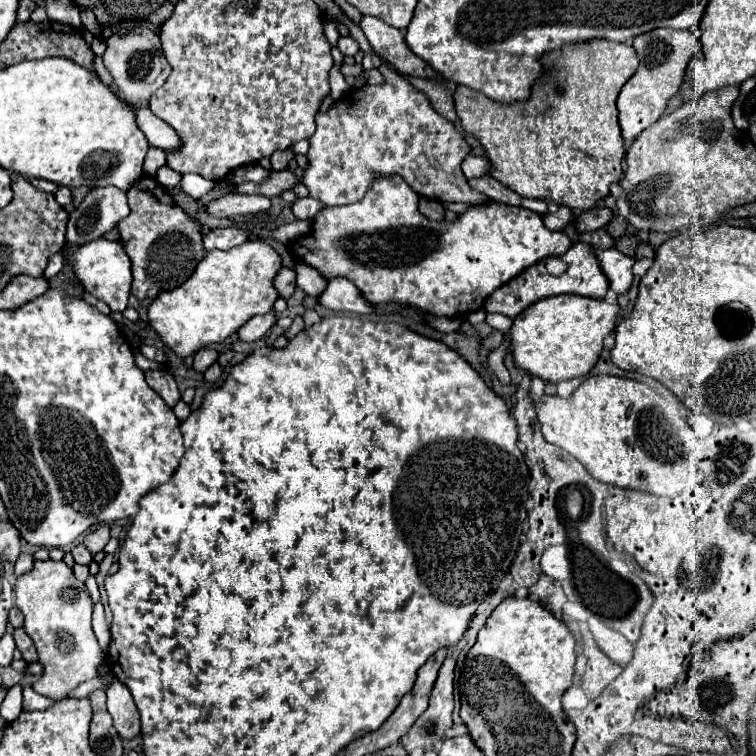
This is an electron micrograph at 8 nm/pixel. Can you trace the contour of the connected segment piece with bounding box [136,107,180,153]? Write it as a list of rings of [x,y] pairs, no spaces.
[[[148,107],[136,109],[136,123],[152,147],[160,147],[168,153],[180,147],[176,131],[170,125],[166,125],[162,119],[158,119]]]

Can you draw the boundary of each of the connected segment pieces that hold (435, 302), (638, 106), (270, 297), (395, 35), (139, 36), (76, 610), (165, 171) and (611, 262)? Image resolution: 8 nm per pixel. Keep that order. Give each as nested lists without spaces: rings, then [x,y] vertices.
[[[386,175],[372,181],[362,201],[322,209],[314,219],[312,233],[296,239],[292,245],[292,253],[298,261],[304,261],[306,265],[318,269],[326,279],[338,275],[350,279],[368,303],[378,305],[396,301],[408,305],[408,317],[418,319],[414,307],[440,317],[458,317],[478,311],[486,297],[490,297],[498,287],[528,269],[528,265],[536,265],[548,257],[564,255],[570,245],[572,243],[568,235],[546,229],[538,213],[502,203],[470,207],[452,223],[430,221],[418,211],[418,195],[414,193],[414,189],[404,183],[400,175]]]
[[[654,29],[650,33],[642,33],[634,39],[634,47],[638,49],[640,65],[636,73],[628,79],[618,95],[618,111],[620,111],[620,129],[626,141],[626,147],[652,123],[656,123],[668,101],[680,91],[686,79],[686,71],[690,61],[702,53],[702,43],[692,31],[674,31],[674,29]]]
[[[250,239],[238,247],[232,247],[228,251],[208,251],[200,265],[196,265],[192,277],[176,287],[174,291],[160,293],[154,303],[148,307],[148,321],[150,327],[160,335],[160,339],[178,355],[188,357],[196,353],[202,347],[208,347],[212,343],[224,341],[228,335],[236,333],[250,317],[254,315],[266,315],[272,311],[274,301],[280,297],[274,287],[274,279],[278,271],[282,269],[280,255],[262,239]]]
[[[362,17],[360,27],[366,39],[370,41],[372,49],[376,51],[376,55],[392,63],[396,71],[414,77],[430,77],[430,79],[436,77],[436,71],[410,51],[400,29],[394,29],[376,17]]]
[[[136,25],[132,33],[114,33],[110,39],[106,39],[106,53],[104,53],[104,65],[110,71],[118,93],[128,101],[132,107],[136,107],[142,101],[148,101],[168,79],[170,65],[160,53],[160,39],[158,33],[154,33],[148,25]]]
[[[52,559],[34,561],[34,569],[18,577],[14,585],[14,595],[16,595],[16,607],[24,613],[24,629],[32,637],[38,651],[38,662],[44,665],[44,677],[32,685],[36,693],[52,699],[62,699],[72,689],[76,689],[82,681],[98,677],[104,665],[104,653],[98,647],[96,637],[92,633],[92,625],[90,625],[92,601],[84,583],[74,577],[72,569],[64,561],[52,561]]]
[[[164,165],[164,167],[156,173],[156,179],[158,179],[162,185],[166,185],[166,187],[176,187],[176,185],[180,183],[182,175],[176,173],[174,169],[170,169],[168,165]]]
[[[596,249],[598,261],[602,265],[602,271],[606,273],[608,281],[610,281],[610,289],[614,293],[624,293],[630,289],[632,285],[632,265],[636,263],[636,259],[620,253],[618,249]]]

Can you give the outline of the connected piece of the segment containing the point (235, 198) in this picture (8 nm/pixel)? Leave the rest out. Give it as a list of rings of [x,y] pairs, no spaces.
[[[234,193],[228,197],[222,197],[206,207],[206,211],[214,217],[230,217],[234,219],[236,215],[252,215],[266,211],[270,207],[270,199],[264,195],[244,195],[244,193]]]

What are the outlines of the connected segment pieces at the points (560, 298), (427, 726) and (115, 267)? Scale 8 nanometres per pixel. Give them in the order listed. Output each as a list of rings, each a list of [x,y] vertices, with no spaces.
[[[554,295],[532,303],[514,319],[510,331],[516,365],[550,383],[586,377],[598,361],[604,339],[616,329],[618,311],[618,303],[588,299],[582,295]]]
[[[446,657],[444,665],[440,667],[438,679],[434,683],[434,691],[430,695],[428,709],[416,719],[416,723],[410,727],[410,731],[400,739],[400,745],[404,747],[404,751],[408,755],[414,749],[422,749],[422,751],[434,749],[444,739],[446,729],[452,727],[454,667],[456,667],[456,661]]]
[[[94,239],[84,245],[68,245],[64,249],[68,253],[68,263],[72,267],[74,277],[80,281],[86,293],[94,295],[96,299],[108,303],[108,307],[114,313],[122,313],[128,303],[130,295],[130,283],[132,283],[132,273],[130,273],[130,261],[128,255],[122,251],[120,241],[106,241],[106,239]]]

